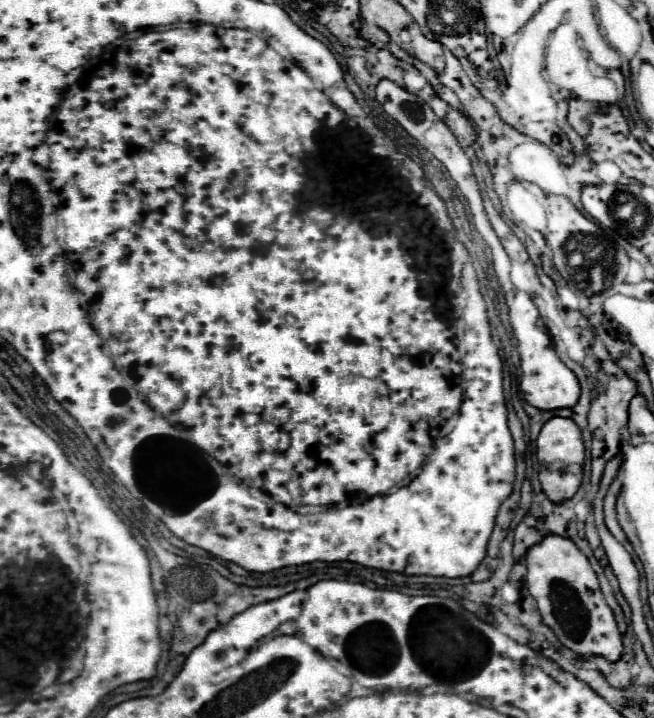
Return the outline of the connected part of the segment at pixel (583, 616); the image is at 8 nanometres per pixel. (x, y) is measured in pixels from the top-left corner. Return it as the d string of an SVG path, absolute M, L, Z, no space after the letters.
M546 535L526 553L526 587L536 599L544 623L558 635L560 643L578 655L602 655L608 661L618 661L622 655L622 637L608 607L598 579L586 555L572 539Z

